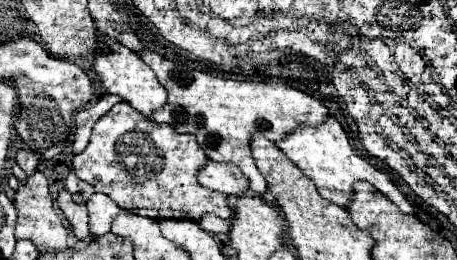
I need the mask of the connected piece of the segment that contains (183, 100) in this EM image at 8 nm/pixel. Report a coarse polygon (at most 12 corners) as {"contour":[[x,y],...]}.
{"contour":[[140,55],[168,91],[154,113],[230,159],[278,205],[250,141],[320,127],[328,107],[278,79],[256,83]]}

